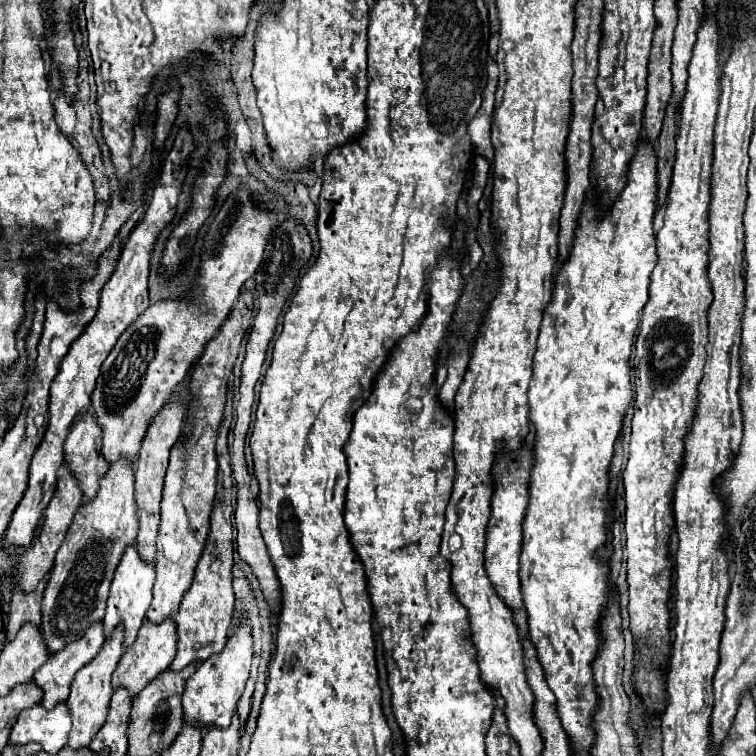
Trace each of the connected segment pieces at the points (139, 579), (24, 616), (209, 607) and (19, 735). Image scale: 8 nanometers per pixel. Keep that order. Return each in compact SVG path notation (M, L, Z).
M136 544L126 546L124 550L126 554L122 556L116 572L114 572L114 580L110 584L110 596L108 596L108 608L106 608L106 616L104 616L104 634L110 636L112 628L118 622L124 622L124 646L130 646L136 638L136 632L146 616L146 610L152 602L152 586L154 586L154 562L146 562L142 560L142 556L138 554Z
M48 576L42 578L42 582L36 586L34 592L24 592L24 590L14 592L12 602L10 602L10 612L8 612L8 624L6 624L8 640L12 640L16 636L16 632L20 630L20 626L24 622L40 624L40 620L42 620L40 602L42 602L42 592L44 592L46 582L48 582Z
M220 470L218 472L218 484L216 484L216 500L212 510L212 522L210 522L210 534L208 544L204 546L202 558L196 566L194 580L190 588L186 590L180 610L176 614L176 626L178 626L178 654L170 668L180 670L190 662L204 662L212 654L218 654L228 638L228 628L232 624L234 614L234 590L232 590L232 526L230 526L230 512L232 512L232 492L234 492L234 480L230 478L230 472Z
M64 702L56 704L52 710L46 710L42 704L26 708L20 712L16 726L10 732L12 744L38 742L42 750L56 754L68 742L68 732L72 726L70 710Z

